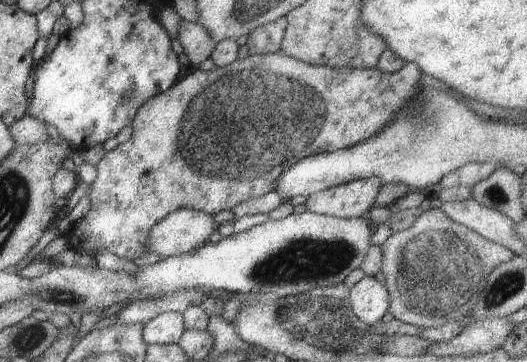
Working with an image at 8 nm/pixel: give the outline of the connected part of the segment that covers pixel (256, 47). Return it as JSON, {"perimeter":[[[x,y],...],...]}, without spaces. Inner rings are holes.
{"perimeter":[[[286,16],[254,29],[248,37],[247,45],[250,49],[249,53],[255,55],[279,52],[286,29]]]}

